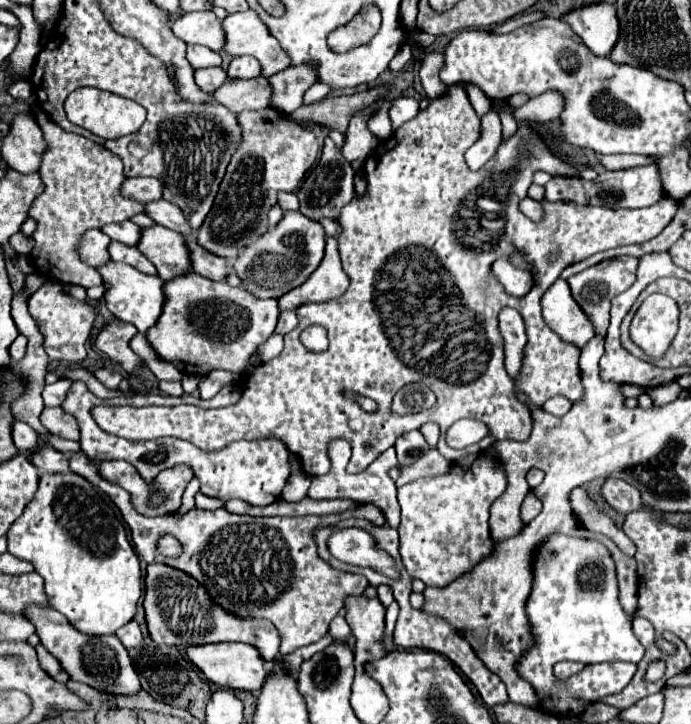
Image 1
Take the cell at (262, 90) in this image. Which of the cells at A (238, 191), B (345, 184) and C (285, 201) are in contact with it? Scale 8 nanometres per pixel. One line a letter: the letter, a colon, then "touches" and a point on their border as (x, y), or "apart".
A: touches (252, 109)
B: apart
C: apart

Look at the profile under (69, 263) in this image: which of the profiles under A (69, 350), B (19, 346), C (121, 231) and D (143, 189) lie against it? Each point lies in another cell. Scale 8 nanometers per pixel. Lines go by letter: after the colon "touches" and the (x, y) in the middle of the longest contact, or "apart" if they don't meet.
A: touches (57, 282)
B: apart
C: touches (114, 222)
D: touches (128, 197)

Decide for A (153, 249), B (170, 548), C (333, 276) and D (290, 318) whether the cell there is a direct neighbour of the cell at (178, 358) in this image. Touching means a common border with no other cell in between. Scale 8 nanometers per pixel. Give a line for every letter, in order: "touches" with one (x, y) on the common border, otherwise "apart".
A: touches (177, 276)
B: apart
C: touches (278, 304)
D: touches (277, 321)

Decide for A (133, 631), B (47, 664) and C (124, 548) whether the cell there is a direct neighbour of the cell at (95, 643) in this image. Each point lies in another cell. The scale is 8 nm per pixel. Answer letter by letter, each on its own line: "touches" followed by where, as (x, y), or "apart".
A: touches (120, 642)
B: touches (55, 658)
C: touches (76, 628)

